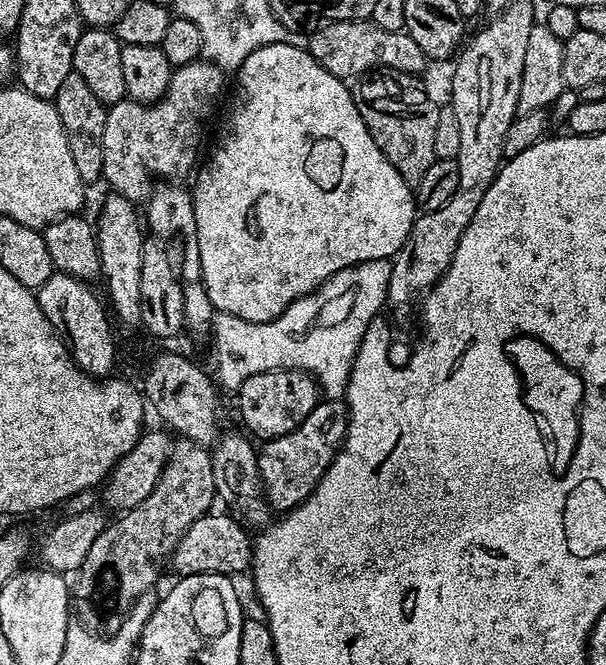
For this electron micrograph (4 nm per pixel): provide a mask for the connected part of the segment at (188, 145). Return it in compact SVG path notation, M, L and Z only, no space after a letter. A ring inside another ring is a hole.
M201 58L184 65L182 71L173 71L170 86L161 100L139 104L136 100L125 98L111 105L106 114L106 130L102 130L103 179L108 180L112 187L109 189L115 195L125 196L133 202L144 202L147 201L154 182L176 182L181 179L179 176L186 175L188 171L191 173L201 159L200 143L204 140L204 127L216 112L216 103L224 92L224 80L226 74L221 68Z

